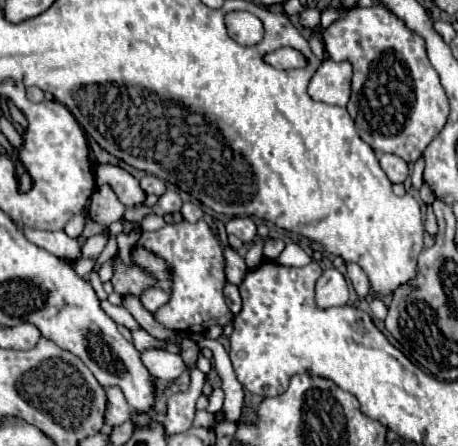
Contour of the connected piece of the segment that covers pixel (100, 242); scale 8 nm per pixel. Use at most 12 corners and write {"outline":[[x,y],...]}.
{"outline":[[106,233],[90,237],[82,247],[82,257],[96,257],[108,243]]}

